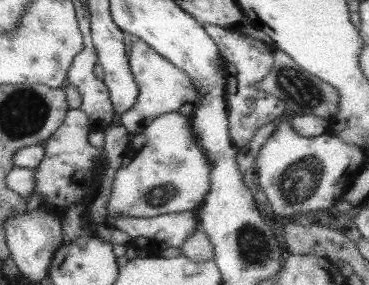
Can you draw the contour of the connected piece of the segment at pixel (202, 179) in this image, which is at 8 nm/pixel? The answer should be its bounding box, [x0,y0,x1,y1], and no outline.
[106,112,212,226]

